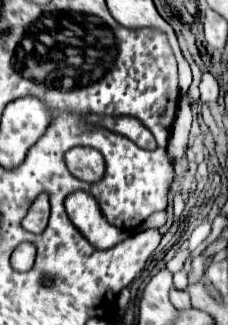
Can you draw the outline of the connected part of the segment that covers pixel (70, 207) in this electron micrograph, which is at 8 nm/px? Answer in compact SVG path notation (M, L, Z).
M76 190L76 192L72 192L72 194L66 198L64 206L66 206L68 218L72 220L72 224L74 224L74 226L82 232L82 236L84 236L84 238L86 238L86 240L94 246L94 248L98 248L98 250L106 250L106 248L112 248L114 244L122 242L124 238L128 238L128 234L126 234L126 232L118 230L116 226L112 226L112 224L104 218L104 214L102 214L102 210L100 210L100 206L98 206L96 198L92 196L92 192Z

